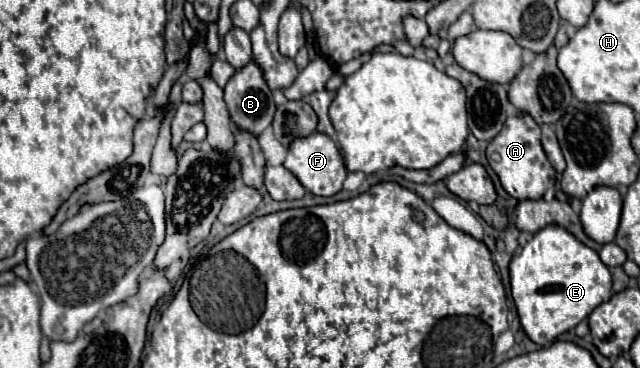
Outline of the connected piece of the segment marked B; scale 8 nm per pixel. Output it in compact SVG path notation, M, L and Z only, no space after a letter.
M254 60L236 70L236 74L230 78L224 88L224 100L232 122L256 136L262 134L262 130L274 118L276 104L272 90L266 86L262 70L258 70Z

